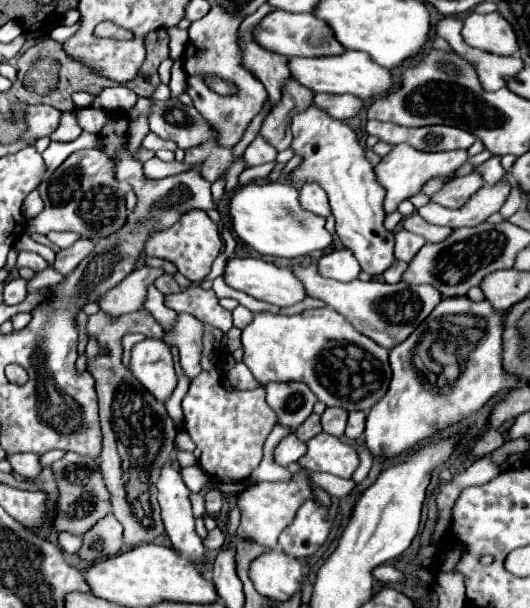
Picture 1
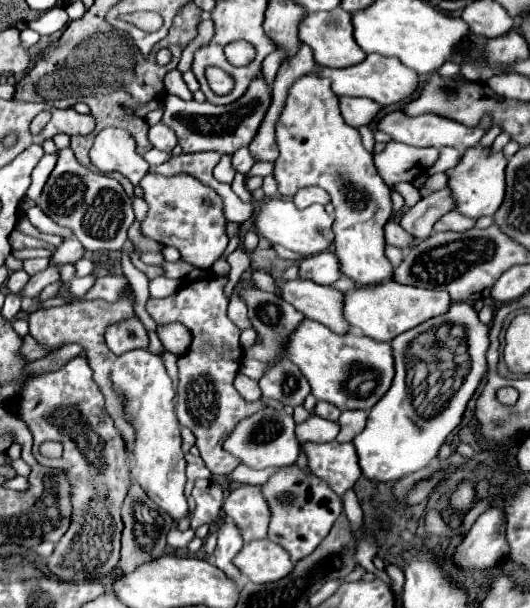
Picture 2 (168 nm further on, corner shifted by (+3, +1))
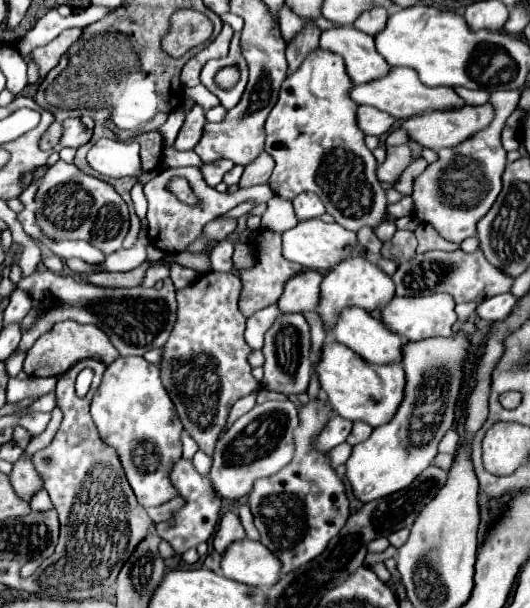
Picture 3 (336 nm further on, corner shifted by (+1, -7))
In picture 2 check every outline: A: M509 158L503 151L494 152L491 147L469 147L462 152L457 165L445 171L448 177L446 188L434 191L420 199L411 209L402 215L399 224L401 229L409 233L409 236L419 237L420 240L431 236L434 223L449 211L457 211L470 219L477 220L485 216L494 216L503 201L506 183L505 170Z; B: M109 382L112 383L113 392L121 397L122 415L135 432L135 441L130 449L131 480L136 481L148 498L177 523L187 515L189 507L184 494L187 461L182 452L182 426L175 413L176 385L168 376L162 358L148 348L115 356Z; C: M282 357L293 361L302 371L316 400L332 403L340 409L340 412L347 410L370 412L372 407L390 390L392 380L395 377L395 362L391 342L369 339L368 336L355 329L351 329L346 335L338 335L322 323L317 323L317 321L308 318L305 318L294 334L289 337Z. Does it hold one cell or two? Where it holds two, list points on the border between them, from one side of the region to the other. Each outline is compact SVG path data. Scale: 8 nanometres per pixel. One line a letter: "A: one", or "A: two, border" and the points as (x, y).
A: two, border (446, 187), (455, 203), (452, 207), (453, 209)
B: one
C: one

